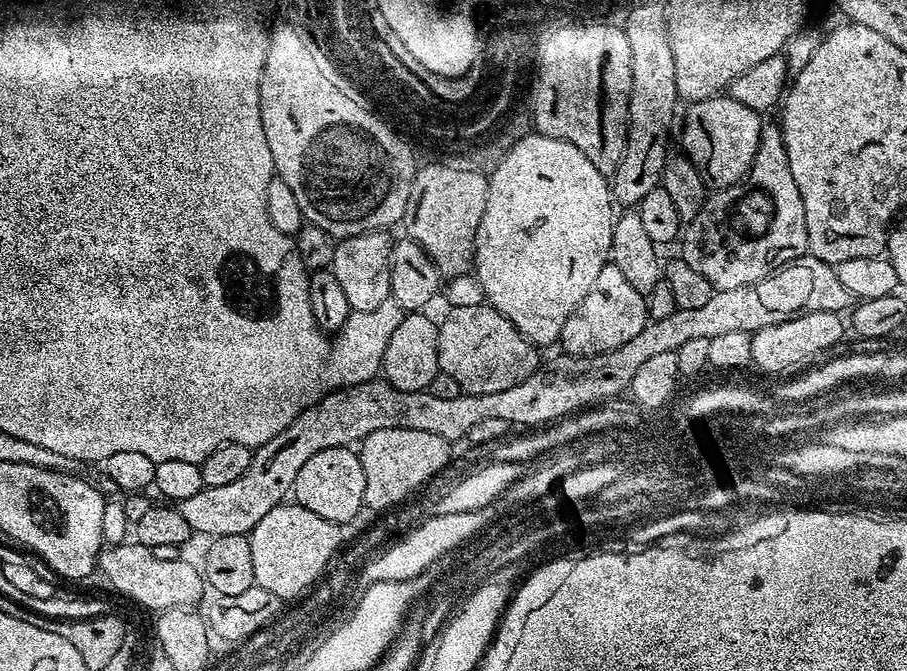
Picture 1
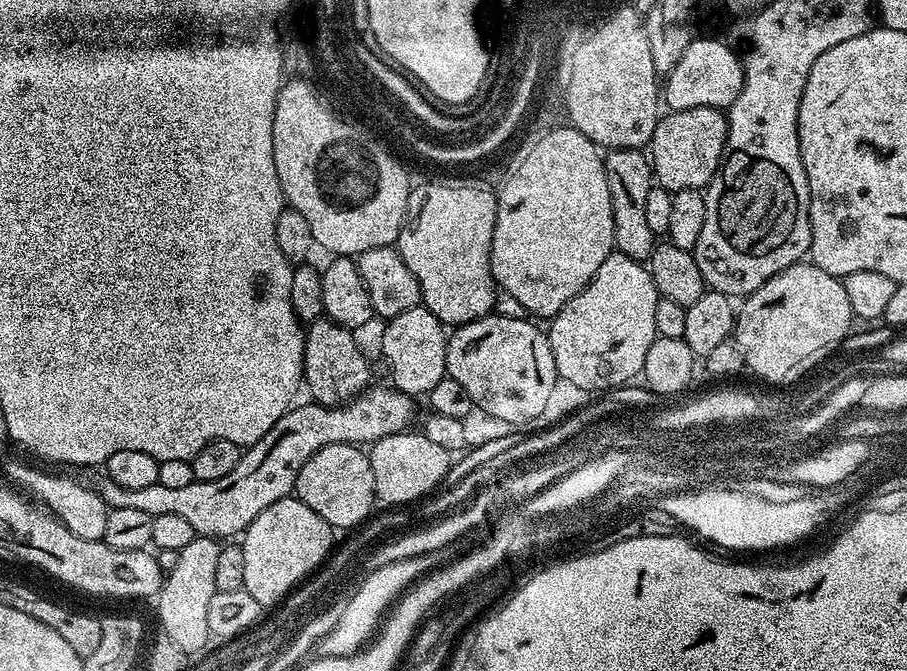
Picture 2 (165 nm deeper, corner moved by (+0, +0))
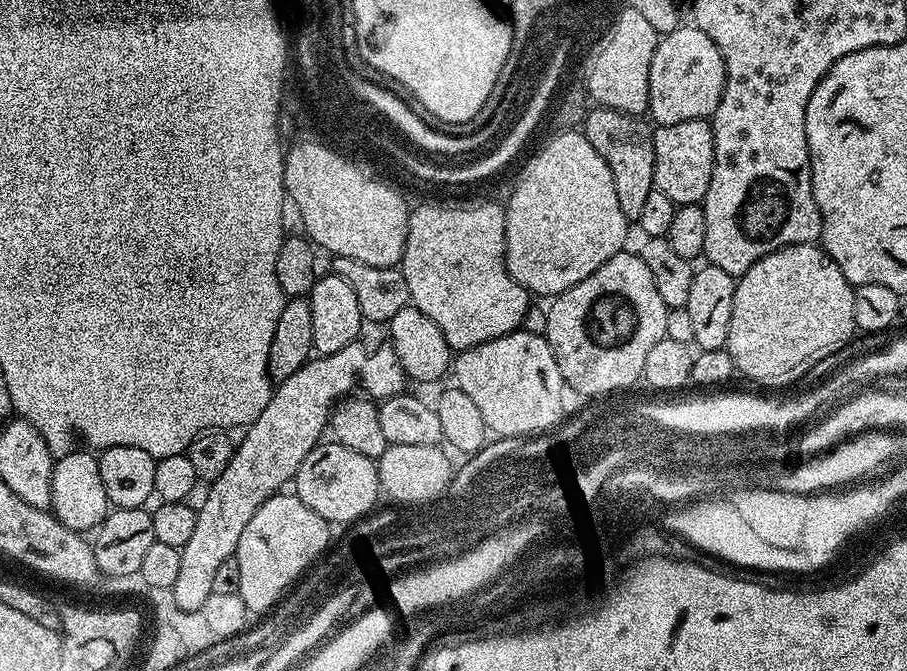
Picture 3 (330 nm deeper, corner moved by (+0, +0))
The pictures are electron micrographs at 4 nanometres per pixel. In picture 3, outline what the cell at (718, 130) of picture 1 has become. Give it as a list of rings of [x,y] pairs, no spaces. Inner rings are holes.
[[[691,120],[659,125],[652,133],[654,146],[654,186],[677,206],[700,204],[716,165],[714,134],[708,120]]]

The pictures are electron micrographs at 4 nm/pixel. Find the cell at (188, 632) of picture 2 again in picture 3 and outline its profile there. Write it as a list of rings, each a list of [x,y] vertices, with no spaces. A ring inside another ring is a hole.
[[[357,342],[338,350],[338,354],[317,355],[309,359],[308,363],[294,374],[290,374],[290,378],[281,380],[275,385],[270,402],[266,402],[266,410],[258,414],[255,422],[247,425],[245,432],[248,433],[235,445],[230,466],[226,466],[226,470],[222,470],[222,474],[218,474],[218,478],[207,485],[208,493],[205,494],[204,501],[198,504],[190,542],[186,542],[186,546],[180,549],[182,563],[178,569],[178,579],[170,589],[170,595],[183,605],[185,612],[203,609],[206,598],[210,598],[210,594],[214,592],[214,573],[218,571],[218,566],[222,566],[222,562],[226,562],[226,558],[236,555],[238,538],[242,538],[246,522],[250,522],[250,518],[254,518],[260,507],[283,489],[280,487],[287,480],[289,483],[295,477],[306,454],[310,454],[310,450],[314,450],[316,445],[321,443],[323,436],[320,435],[329,427],[332,410],[337,403],[353,395],[357,390],[368,398],[396,396],[405,391],[406,377],[402,366],[394,354],[391,343],[383,343],[377,348],[367,348],[363,342]]]

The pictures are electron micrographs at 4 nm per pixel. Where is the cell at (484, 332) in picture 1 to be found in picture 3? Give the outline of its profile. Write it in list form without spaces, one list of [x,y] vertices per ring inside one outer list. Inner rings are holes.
[[[517,330],[506,334],[502,338],[494,338],[490,342],[482,342],[473,348],[467,348],[465,352],[459,353],[454,360],[454,372],[456,368],[456,380],[454,380],[455,387],[460,388],[464,393],[471,398],[478,406],[478,410],[482,414],[482,422],[486,422],[489,433],[495,434],[497,437],[505,436],[521,436],[523,438],[531,437],[533,434],[544,434],[549,430],[555,429],[561,423],[564,415],[564,404],[560,399],[563,398],[564,392],[566,393],[566,385],[562,374],[558,370],[558,362],[552,353],[552,347],[548,345],[547,339],[544,336],[539,336],[533,332],[525,332]]]

